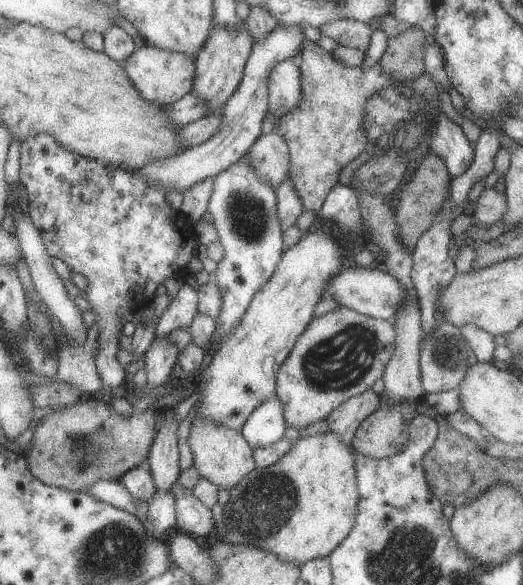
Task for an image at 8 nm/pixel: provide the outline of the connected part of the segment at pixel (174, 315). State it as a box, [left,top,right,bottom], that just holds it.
[154,285,199,336]

